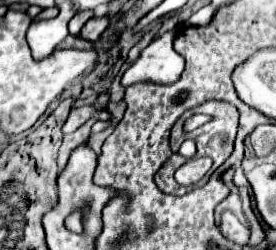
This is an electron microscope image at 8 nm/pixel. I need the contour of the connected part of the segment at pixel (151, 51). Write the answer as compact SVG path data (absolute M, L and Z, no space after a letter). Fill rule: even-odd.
M180 27L166 31L156 37L140 57L124 71L120 81L154 81L154 83L174 83L184 71L184 59L172 49L174 35Z

